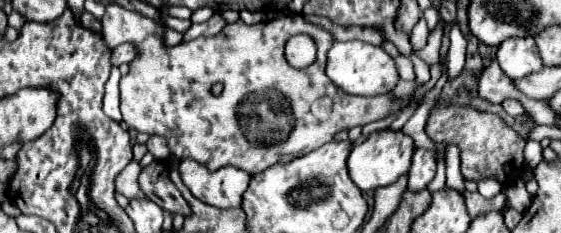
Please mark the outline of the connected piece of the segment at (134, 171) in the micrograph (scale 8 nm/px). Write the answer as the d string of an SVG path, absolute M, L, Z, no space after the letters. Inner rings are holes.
M131 161L131 165L127 165L127 169L123 169L123 173L117 177L117 191L121 191L127 199L143 197L143 191L139 189L137 183L139 173L141 173L141 165L137 161Z

